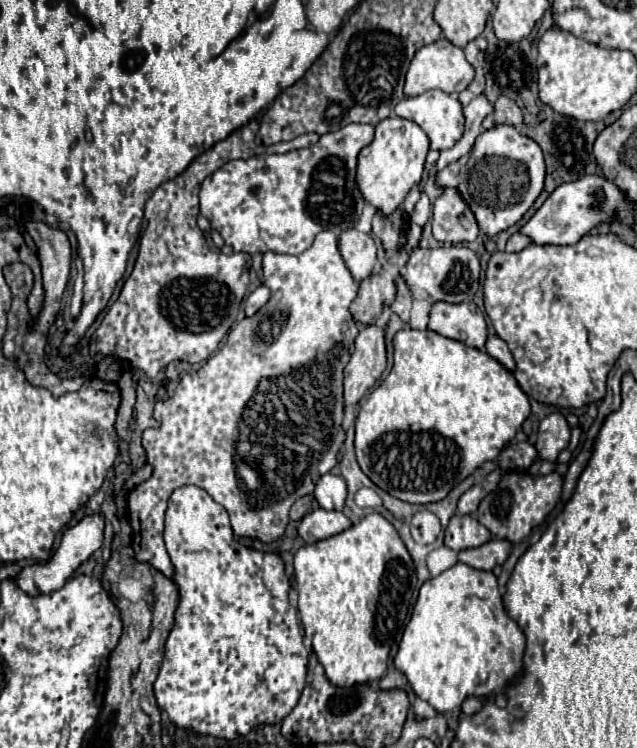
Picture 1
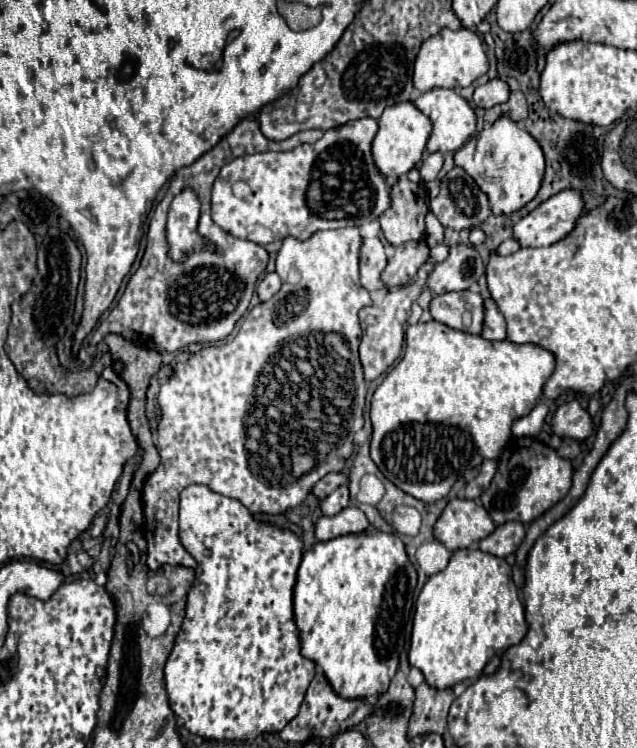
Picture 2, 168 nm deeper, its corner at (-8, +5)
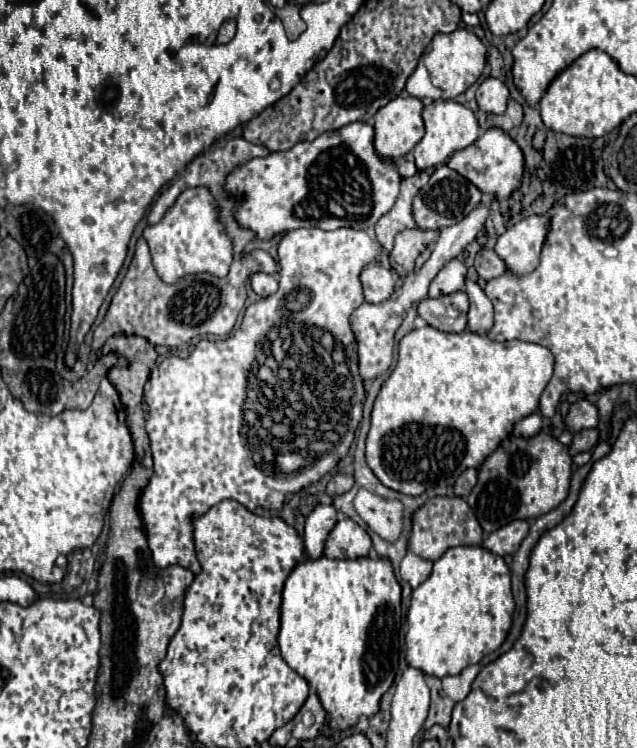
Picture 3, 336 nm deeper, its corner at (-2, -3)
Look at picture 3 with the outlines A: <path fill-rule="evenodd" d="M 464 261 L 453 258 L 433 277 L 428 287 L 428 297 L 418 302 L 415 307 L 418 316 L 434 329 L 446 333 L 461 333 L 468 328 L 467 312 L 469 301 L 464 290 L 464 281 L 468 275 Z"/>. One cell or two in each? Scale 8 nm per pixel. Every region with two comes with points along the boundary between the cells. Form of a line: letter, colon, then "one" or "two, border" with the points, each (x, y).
A: two, border (463, 290), (455, 290), (436, 297), (428, 296)

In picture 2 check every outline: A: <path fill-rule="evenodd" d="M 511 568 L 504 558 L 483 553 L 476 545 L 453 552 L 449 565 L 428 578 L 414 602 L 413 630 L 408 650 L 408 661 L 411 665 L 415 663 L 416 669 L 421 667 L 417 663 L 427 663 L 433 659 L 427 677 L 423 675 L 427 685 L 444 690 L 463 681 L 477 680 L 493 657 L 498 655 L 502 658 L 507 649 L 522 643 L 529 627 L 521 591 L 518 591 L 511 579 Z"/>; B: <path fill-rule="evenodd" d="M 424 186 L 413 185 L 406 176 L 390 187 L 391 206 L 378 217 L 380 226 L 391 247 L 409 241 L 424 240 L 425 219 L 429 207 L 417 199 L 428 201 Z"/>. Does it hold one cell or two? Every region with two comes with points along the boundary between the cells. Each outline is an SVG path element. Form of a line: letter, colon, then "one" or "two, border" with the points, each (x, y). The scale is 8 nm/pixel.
A: one
B: one

